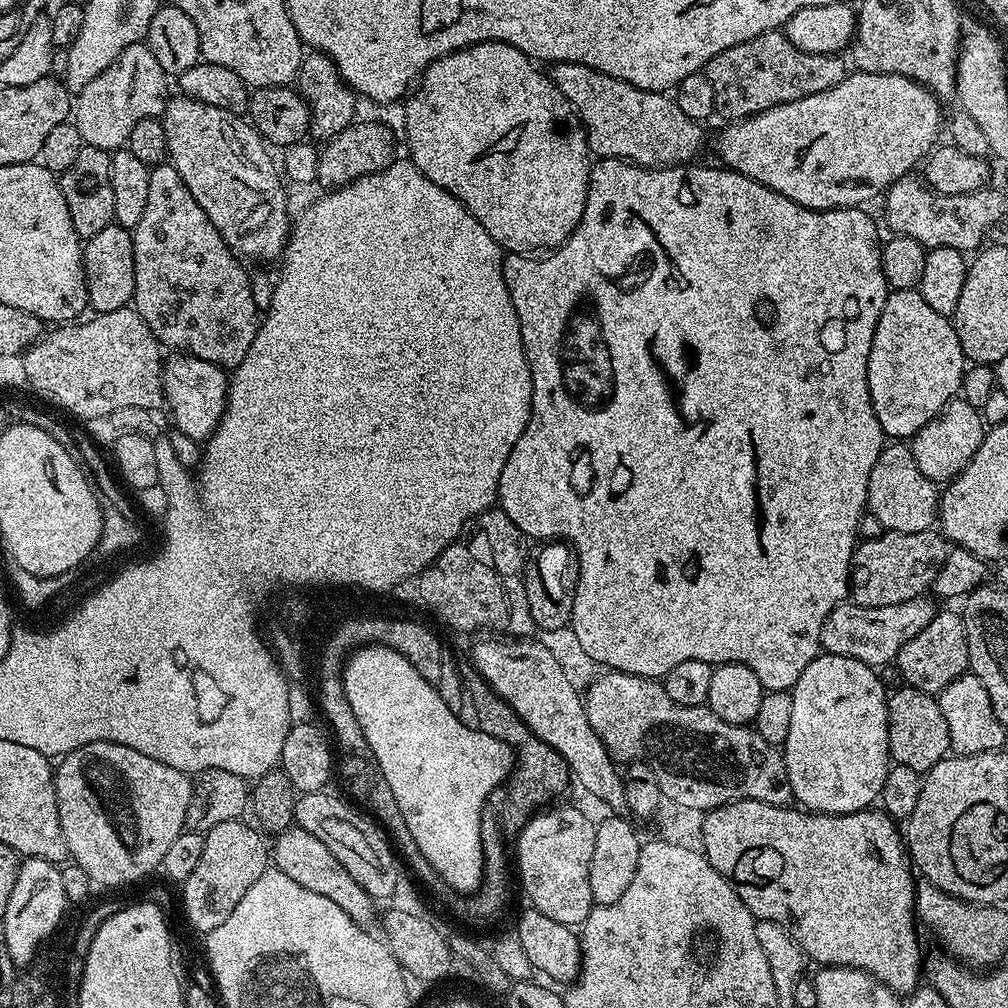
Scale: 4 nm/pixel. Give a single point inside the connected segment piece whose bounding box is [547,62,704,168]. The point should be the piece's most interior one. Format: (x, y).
(621, 121)

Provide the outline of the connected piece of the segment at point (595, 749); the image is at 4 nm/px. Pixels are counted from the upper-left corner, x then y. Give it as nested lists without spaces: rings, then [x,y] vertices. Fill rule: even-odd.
[[[492,638],[496,640],[480,640],[472,648],[470,663],[477,674],[484,679],[489,687],[509,704],[534,734],[546,742],[550,747],[556,748],[571,768],[571,775],[585,788],[588,796],[602,798],[612,810],[620,810],[624,803],[624,778],[617,761],[606,750],[602,738],[594,732],[594,726],[590,726],[588,715],[584,709],[581,693],[576,693],[577,685],[567,676],[566,670],[559,664],[558,658],[551,653],[546,645],[536,638]]]

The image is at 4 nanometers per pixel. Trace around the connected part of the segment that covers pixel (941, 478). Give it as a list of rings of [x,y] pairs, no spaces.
[[[953,402],[931,420],[922,430],[911,437],[910,447],[914,454],[914,462],[918,462],[918,470],[926,474],[937,486],[947,485],[974,458],[978,446],[982,446],[986,425],[981,413],[963,402]]]

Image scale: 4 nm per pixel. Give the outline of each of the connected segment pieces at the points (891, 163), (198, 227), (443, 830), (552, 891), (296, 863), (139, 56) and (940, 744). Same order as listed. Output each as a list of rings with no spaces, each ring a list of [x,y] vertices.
[[[859,70],[853,71],[853,73],[853,76],[852,73],[845,75],[844,80],[838,82],[838,86],[834,86],[830,90],[822,90],[818,94],[810,94],[806,98],[798,98],[794,102],[779,104],[765,112],[747,116],[745,120],[733,120],[725,123],[723,125],[725,128],[716,136],[716,152],[720,155],[719,163],[723,167],[731,168],[733,172],[742,174],[778,194],[790,198],[798,206],[821,210],[826,208],[854,208],[867,205],[867,200],[874,199],[876,195],[877,199],[881,194],[887,192],[895,180],[900,180],[903,176],[909,175],[913,171],[912,167],[916,163],[917,167],[927,157],[928,153],[937,147],[939,140],[936,139],[939,138],[940,132],[942,136],[941,101],[933,92],[928,91],[923,84],[919,84],[910,76],[886,74],[885,72],[861,72]]]
[[[171,163],[155,165],[150,171],[150,190],[142,222],[131,229],[134,242],[134,294],[138,315],[165,349],[197,356],[225,370],[235,370],[246,358],[250,342],[258,327],[258,310],[254,306],[249,269],[243,268],[241,257],[233,252],[210,222],[206,210],[194,202],[194,194],[186,190],[178,170]]]
[[[367,644],[359,647],[349,656],[344,666],[344,686],[346,690],[347,701],[354,712],[358,722],[361,723],[362,733],[366,736],[366,742],[369,743],[370,750],[374,750],[374,758],[381,767],[382,774],[386,778],[387,785],[390,790],[394,790],[394,798],[398,801],[398,810],[402,810],[402,817],[406,818],[406,824],[410,828],[410,833],[414,836],[414,840],[418,844],[418,849],[422,850],[422,854],[426,856],[427,862],[434,868],[444,879],[445,883],[451,886],[456,893],[471,894],[476,892],[483,878],[483,872],[456,872],[456,840],[460,840],[460,844],[468,844],[468,840],[472,840],[472,844],[476,844],[476,812],[482,816],[486,812],[486,802],[488,795],[492,791],[499,789],[504,781],[511,775],[514,767],[514,750],[506,742],[500,741],[490,734],[486,734],[470,726],[467,728],[458,717],[452,713],[453,705],[441,696],[439,687],[433,681],[422,678],[422,674],[417,670],[410,661],[402,654],[398,654],[398,650],[387,648],[385,644]]]
[[[549,807],[535,813],[526,827],[518,834],[520,840],[516,844],[514,860],[520,863],[520,880],[524,883],[524,892],[528,895],[527,903],[537,908],[546,918],[554,918],[554,922],[562,922],[569,926],[583,925],[584,919],[593,910],[590,894],[590,858],[594,858],[594,834],[596,825],[579,808]]]
[[[293,826],[279,833],[275,840],[274,864],[282,874],[294,878],[294,882],[298,882],[300,886],[306,886],[306,890],[314,890],[314,894],[330,898],[334,906],[342,906],[342,910],[350,914],[355,924],[371,925],[371,920],[376,916],[377,901],[373,900],[370,894],[366,894],[366,890],[362,890],[362,886],[354,882],[354,878],[350,878],[346,866],[342,866],[342,862],[338,862],[334,854],[330,854],[328,847],[317,836],[304,828]]]
[[[147,43],[131,44],[75,97],[74,120],[78,134],[82,134],[85,144],[95,148],[115,150],[125,147],[130,130],[134,130],[140,120],[163,117],[164,106],[170,99],[168,83],[169,77],[162,66],[158,66],[158,58],[154,58]]]
[[[900,686],[888,697],[888,754],[895,763],[926,774],[937,762],[949,755],[952,743],[946,718],[942,718],[940,701],[931,692]]]

